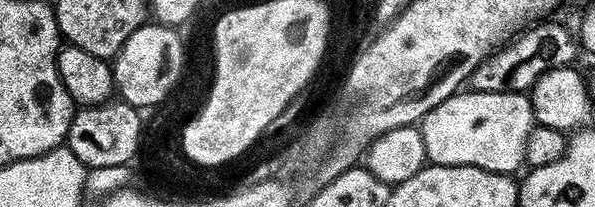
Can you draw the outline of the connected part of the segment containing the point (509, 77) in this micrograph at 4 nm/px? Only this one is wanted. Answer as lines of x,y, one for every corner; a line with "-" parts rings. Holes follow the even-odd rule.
537,23
524,30
521,37
516,36
509,44
486,57
469,78
469,85
476,93
527,93
537,79
546,73
549,66
567,67
572,64
577,41
559,25
-
519,37
519,38
518,38
-
512,44
512,45
511,45

